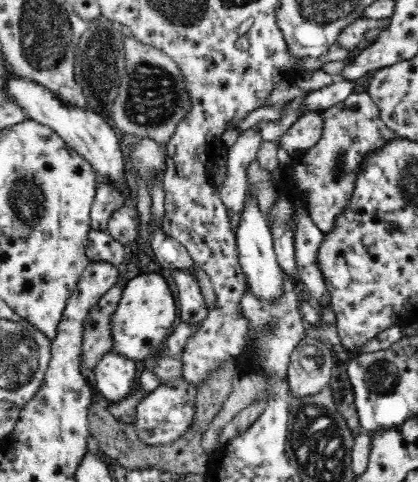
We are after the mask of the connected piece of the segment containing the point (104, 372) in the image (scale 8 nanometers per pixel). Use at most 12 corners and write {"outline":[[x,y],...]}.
{"outline":[[106,353],[90,381],[106,404],[138,386],[135,360]]}

